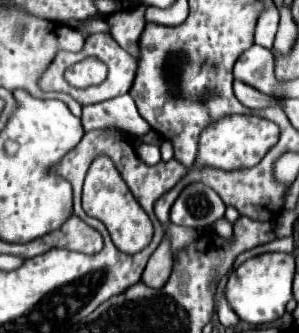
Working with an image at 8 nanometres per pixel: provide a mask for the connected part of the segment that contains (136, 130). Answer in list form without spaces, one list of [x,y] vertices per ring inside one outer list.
[[[130,94],[84,106],[82,124],[86,132],[96,128],[118,128],[130,136],[144,136],[150,132],[148,122],[138,114]]]

